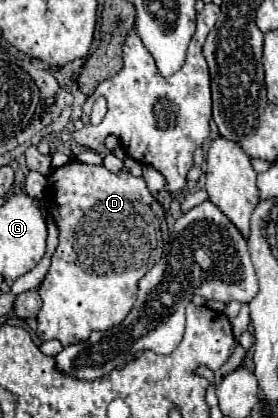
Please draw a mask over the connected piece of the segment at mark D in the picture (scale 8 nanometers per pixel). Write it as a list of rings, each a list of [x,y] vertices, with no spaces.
[[[70,161],[48,175],[44,203],[60,229],[60,243],[48,273],[38,287],[42,309],[38,313],[36,335],[42,341],[58,339],[66,347],[74,341],[86,341],[94,329],[106,331],[120,325],[130,313],[136,299],[138,281],[162,255],[164,211],[150,195],[142,177],[134,177],[128,171],[116,175],[104,165],[86,165],[80,161]]]

